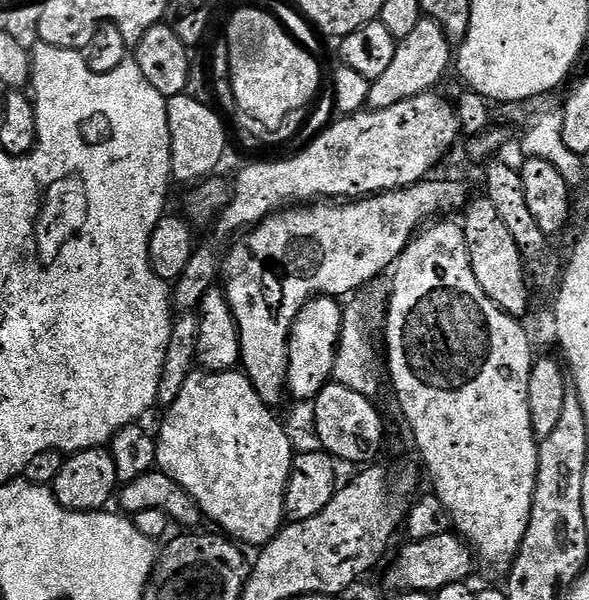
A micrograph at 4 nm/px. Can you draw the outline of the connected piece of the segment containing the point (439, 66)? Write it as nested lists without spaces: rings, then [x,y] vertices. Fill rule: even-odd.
[[[427,16],[420,19],[410,36],[399,39],[394,52],[394,60],[371,82],[367,105],[373,110],[390,108],[394,104],[402,104],[402,100],[410,100],[419,94],[427,94],[437,89],[436,85],[444,78],[448,66],[454,62],[454,46],[442,32],[435,20]]]

